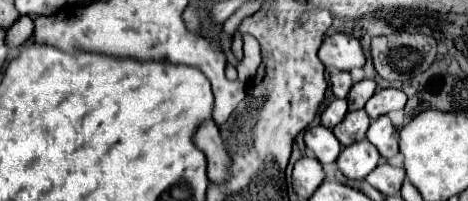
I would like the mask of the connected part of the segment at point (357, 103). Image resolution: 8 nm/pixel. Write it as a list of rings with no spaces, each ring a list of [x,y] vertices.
[[[365,79],[365,81],[355,83],[355,85],[351,87],[349,95],[347,95],[347,101],[349,101],[349,111],[363,109],[363,107],[365,107],[365,103],[371,99],[373,91],[375,91],[375,81]]]

